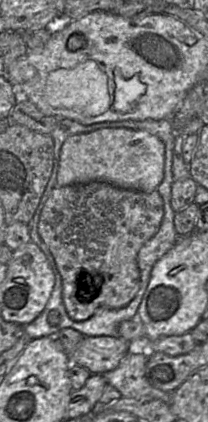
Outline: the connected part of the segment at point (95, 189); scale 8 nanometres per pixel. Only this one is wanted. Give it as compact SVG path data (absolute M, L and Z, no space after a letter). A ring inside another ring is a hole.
M89 182L85 184L71 184L66 186L55 186L51 191L40 215L38 222L38 233L44 243L48 246L50 252L52 253L54 260L56 262L57 268L62 279L62 296L65 309L68 316L74 321L84 321L89 319L98 308L108 308L108 309L119 309L125 307L129 304L140 288L140 270L137 263L137 255L141 247L150 240L159 230L162 218L164 215L164 202L157 191L157 189L152 192L142 192L137 190L123 189L111 185L106 182ZM82 273L90 273L92 276L94 274L99 274L103 278L103 283L99 294L90 302L84 303L79 298L78 291L78 278Z

